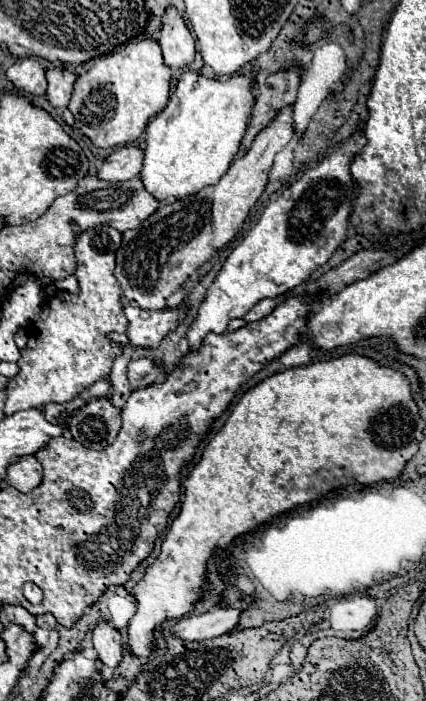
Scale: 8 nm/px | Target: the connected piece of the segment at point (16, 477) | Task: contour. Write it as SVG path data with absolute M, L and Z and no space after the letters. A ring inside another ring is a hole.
M21 456L17 462L7 466L7 482L19 492L31 492L41 484L43 468L35 456Z

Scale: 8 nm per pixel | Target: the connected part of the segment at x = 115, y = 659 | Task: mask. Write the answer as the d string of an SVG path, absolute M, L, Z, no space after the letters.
M107 622L99 624L93 630L93 646L99 654L99 660L107 668L117 668L123 660L123 644L121 644L121 634Z

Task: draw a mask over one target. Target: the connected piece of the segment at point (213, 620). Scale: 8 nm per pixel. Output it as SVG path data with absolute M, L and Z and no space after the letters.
M219 606L205 614L189 614L175 622L173 636L185 642L195 642L195 640L205 640L205 638L227 634L237 624L239 614L241 610L219 608Z

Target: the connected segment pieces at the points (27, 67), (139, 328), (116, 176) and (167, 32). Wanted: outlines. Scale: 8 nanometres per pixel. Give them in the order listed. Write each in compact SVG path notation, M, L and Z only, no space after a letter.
M33 56L17 60L9 70L7 70L7 80L13 82L17 90L23 90L25 94L45 94L47 90L47 80L45 80L45 68L41 62Z
M121 296L121 308L127 318L127 338L131 348L157 348L159 342L189 314L187 304L161 310L143 310L131 306L125 296Z
M125 144L103 160L97 176L101 176L107 182L131 180L141 172L143 158L145 158L143 148L133 146L133 144Z
M167 6L163 14L163 26L159 32L159 44L163 50L165 64L175 68L183 68L195 56L195 40L175 6Z

